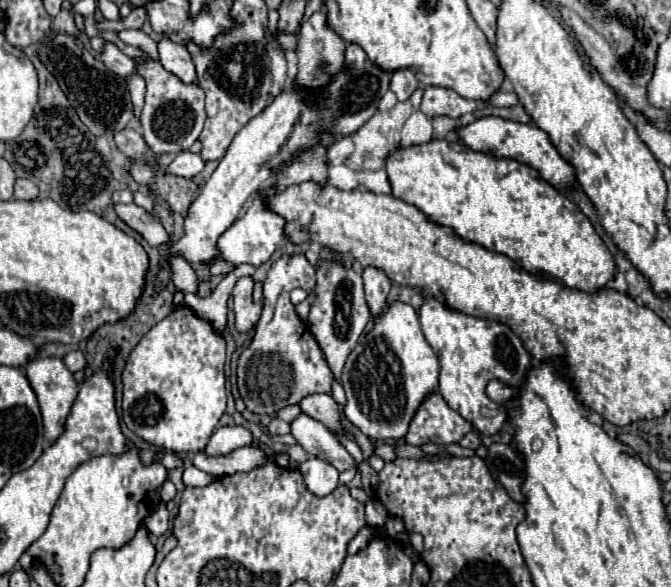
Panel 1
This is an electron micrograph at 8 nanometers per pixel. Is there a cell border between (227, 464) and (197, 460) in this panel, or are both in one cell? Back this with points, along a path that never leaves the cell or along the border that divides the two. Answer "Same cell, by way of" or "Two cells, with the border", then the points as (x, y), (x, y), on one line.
Same cell, by way of (212, 466)

